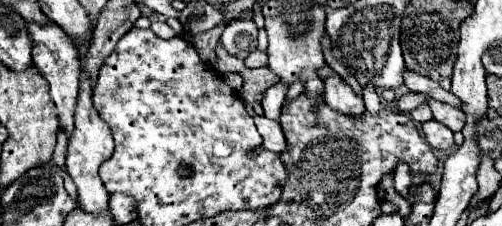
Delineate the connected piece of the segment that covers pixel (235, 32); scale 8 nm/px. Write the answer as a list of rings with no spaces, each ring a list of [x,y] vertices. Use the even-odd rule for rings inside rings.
[[[232,20],[226,26],[220,40],[224,48],[236,58],[248,58],[248,54],[252,54],[258,46],[256,36],[258,36],[258,28],[254,20]]]

